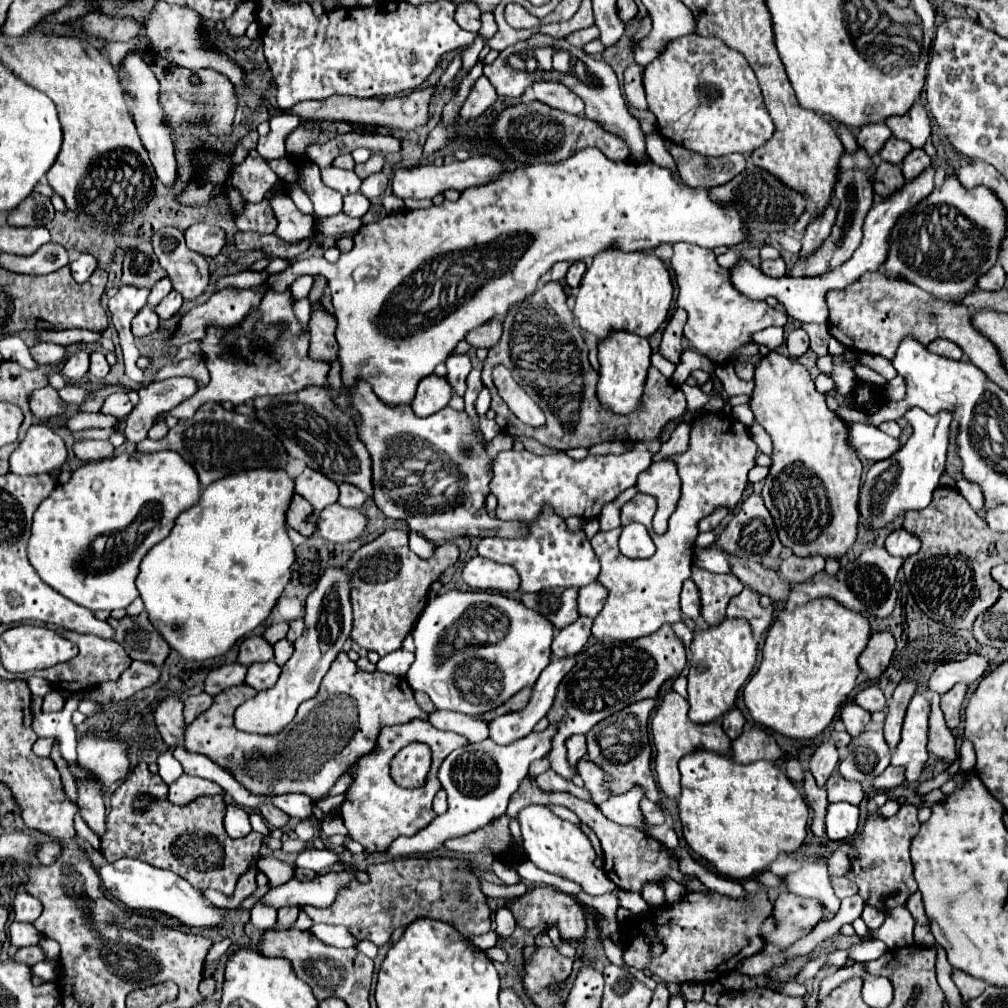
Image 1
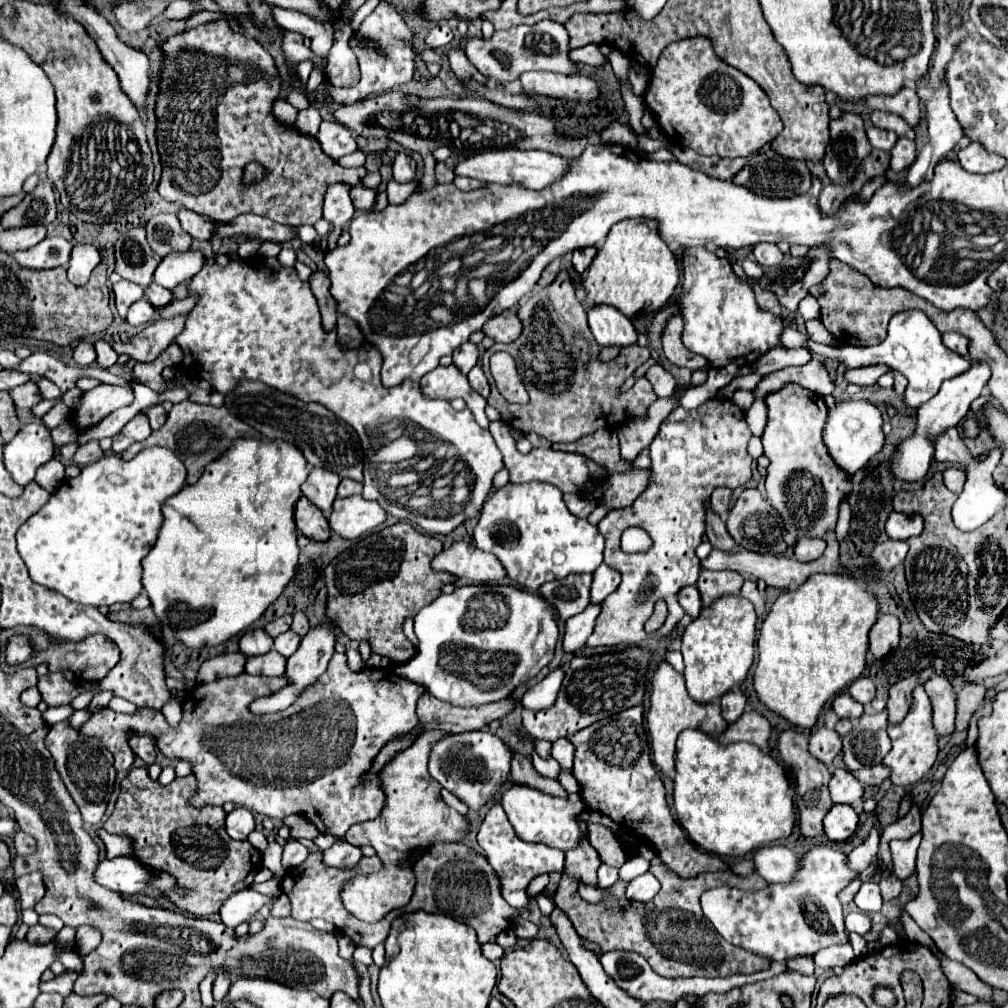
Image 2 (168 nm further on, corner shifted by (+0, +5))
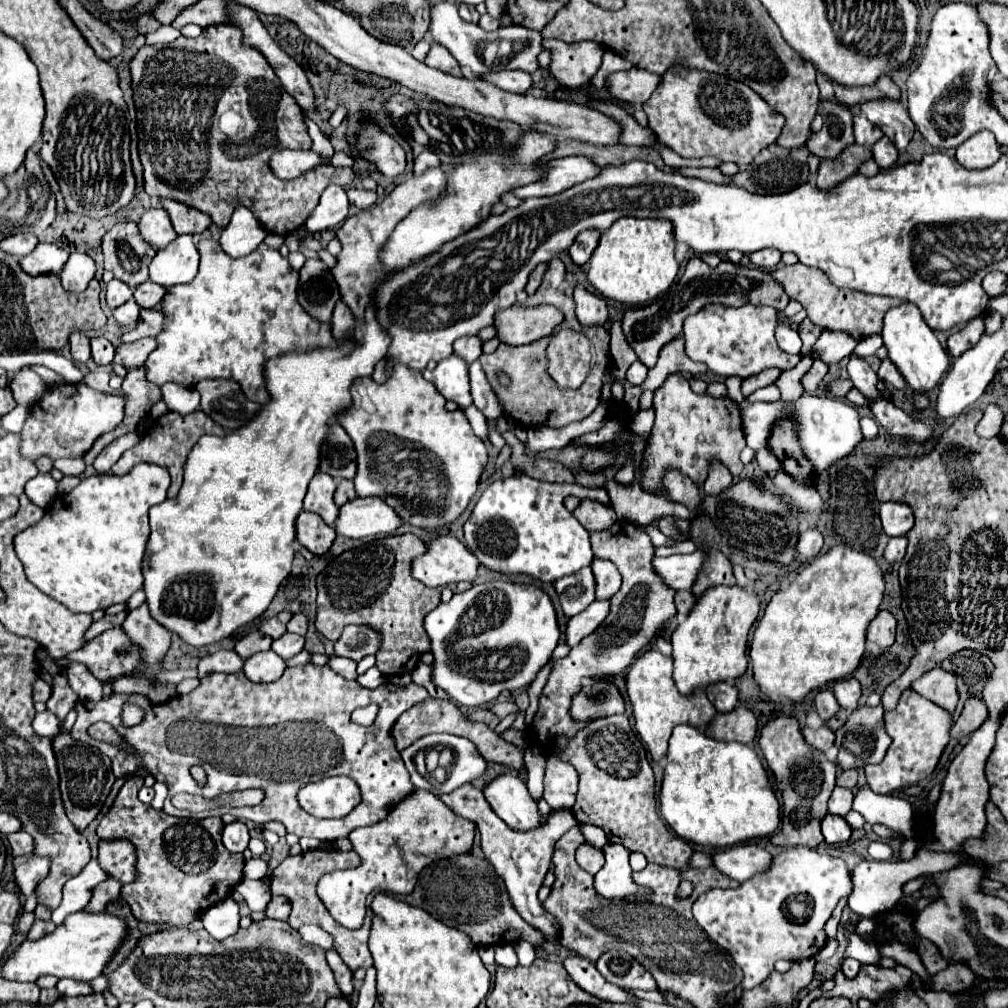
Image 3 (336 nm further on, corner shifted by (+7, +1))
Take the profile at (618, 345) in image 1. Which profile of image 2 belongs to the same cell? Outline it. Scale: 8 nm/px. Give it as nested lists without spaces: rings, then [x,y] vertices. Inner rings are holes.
[[[596,306],[588,312],[588,324],[590,330],[596,338],[596,342],[606,348],[606,346],[618,346],[618,348],[628,348],[638,342],[638,334],[632,326],[632,322],[614,310],[612,306]]]

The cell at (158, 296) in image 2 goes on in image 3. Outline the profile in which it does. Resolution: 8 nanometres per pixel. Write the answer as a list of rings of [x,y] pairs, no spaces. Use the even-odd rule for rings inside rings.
[[[147,280],[147,282],[143,282],[143,284],[139,284],[139,286],[135,288],[133,298],[135,298],[135,302],[137,302],[141,308],[155,308],[155,306],[161,302],[163,294],[165,294],[165,288],[163,288],[163,286]]]

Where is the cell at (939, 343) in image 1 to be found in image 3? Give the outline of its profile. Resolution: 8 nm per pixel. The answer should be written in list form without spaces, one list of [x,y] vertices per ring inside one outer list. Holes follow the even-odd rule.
[[[979,316],[973,318],[965,328],[961,328],[959,332],[955,332],[953,336],[949,336],[947,346],[949,346],[949,354],[953,358],[959,358],[965,350],[969,350],[971,346],[975,346],[975,342],[979,342],[981,334],[985,332],[985,322],[979,322]]]

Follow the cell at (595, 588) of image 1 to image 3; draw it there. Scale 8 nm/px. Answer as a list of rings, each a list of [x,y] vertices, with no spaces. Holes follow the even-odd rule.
[[[595,558],[591,562],[595,580],[597,580],[597,598],[599,600],[609,600],[621,586],[621,576],[617,572],[617,568],[601,558]]]

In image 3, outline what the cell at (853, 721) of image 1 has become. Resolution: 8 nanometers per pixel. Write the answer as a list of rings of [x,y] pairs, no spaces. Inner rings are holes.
[[[821,690],[815,696],[815,710],[821,716],[821,720],[827,722],[839,710],[839,704],[835,702],[835,696],[829,690]]]

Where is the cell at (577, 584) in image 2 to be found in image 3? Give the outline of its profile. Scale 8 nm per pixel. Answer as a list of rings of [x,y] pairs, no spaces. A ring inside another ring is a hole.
[[[587,566],[575,574],[559,578],[555,582],[555,590],[559,594],[563,612],[571,618],[583,612],[595,600],[595,576]]]

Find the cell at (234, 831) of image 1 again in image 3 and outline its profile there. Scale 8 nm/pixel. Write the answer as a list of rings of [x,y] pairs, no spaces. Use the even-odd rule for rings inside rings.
[[[233,822],[233,824],[227,824],[225,830],[223,830],[223,844],[229,852],[243,852],[249,844],[249,830],[243,822]]]

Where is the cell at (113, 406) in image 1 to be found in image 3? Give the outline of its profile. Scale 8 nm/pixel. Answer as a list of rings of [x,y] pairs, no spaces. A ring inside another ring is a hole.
[[[79,382],[79,384],[55,384],[55,386],[49,386],[45,390],[45,394],[31,406],[29,410],[29,418],[21,430],[21,456],[29,458],[29,460],[37,460],[41,456],[49,456],[51,460],[57,460],[57,458],[81,458],[85,456],[93,442],[105,434],[105,432],[111,432],[115,426],[119,426],[119,422],[123,420],[123,398],[121,396],[115,396],[115,394],[103,394],[103,392],[97,392],[93,388],[89,388],[87,384]]]

